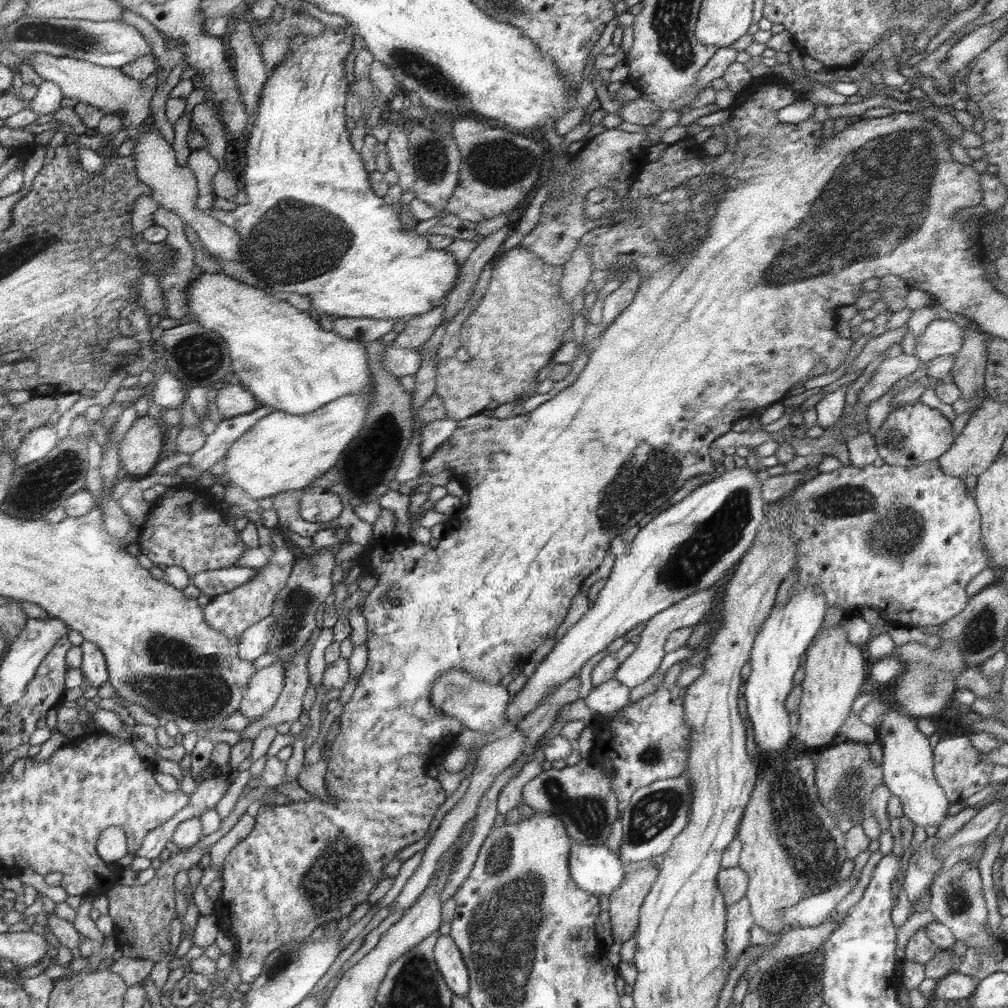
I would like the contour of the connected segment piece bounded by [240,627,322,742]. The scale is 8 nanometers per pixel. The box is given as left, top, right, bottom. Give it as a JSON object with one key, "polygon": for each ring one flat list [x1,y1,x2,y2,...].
{"polygon":[[316,627,313,630,303,649,297,651,296,657,288,665,286,683,278,703,272,708,272,711,246,726,242,731,240,741,253,742,265,728,275,728,282,723,294,723,299,720,303,712,304,694,309,686,309,676,306,668,309,658,308,652,312,649,313,643,318,638,321,630,322,627]]}

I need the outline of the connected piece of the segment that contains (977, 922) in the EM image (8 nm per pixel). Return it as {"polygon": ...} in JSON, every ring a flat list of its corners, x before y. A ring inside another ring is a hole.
{"polygon":[[957,861,954,866,942,871,932,882,932,897,929,911,936,917,936,921,945,924,960,940,964,940,968,947,989,949,993,940,985,933,983,924,988,918,988,909,983,895,983,882,976,865,968,861]]}

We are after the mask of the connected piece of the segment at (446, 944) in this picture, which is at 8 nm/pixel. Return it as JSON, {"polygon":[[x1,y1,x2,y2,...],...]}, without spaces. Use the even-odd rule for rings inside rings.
{"polygon":[[440,935,435,944,435,964,454,996,470,994,470,973,462,952,449,935]]}

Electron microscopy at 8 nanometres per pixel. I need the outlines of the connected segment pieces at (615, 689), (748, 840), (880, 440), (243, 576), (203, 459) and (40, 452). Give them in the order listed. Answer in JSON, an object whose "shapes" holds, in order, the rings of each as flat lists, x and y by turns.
{"shapes":[[[615,679,600,684,590,691,585,699,593,714,606,715,624,709,630,702,630,689]],[[793,737,792,744,788,744,788,748,785,748,784,752,765,752,762,754,761,751,758,754,758,760,762,764,760,766,760,778,756,780,756,788,752,789,748,804,744,808,742,823,739,825,738,838,743,844,742,854,739,856,739,867,747,872,747,876,750,876,745,897,749,900,753,924,758,924,772,939,777,939,781,934,781,930,783,930,783,922,781,921,783,912,798,904,800,900,827,891,837,883,838,870,846,860,846,850,844,850,845,833,837,828,836,824,834,824,836,821,830,816,831,812,828,812,828,809,823,805,818,786,815,784,815,755,812,754,811,750,807,750,804,744,798,744,796,738]],[[921,401,892,408,874,436,877,450,886,464,902,468,938,460,952,446,956,437,952,423,938,409]],[[228,567,220,570,208,570,193,576,190,582,204,594,215,597,234,590,255,577,257,570,248,567]],[[259,406,248,414,224,419,217,424,215,431,203,438,203,445,191,454,190,466,204,473,216,462,226,458,229,446,245,432,248,432,258,420,270,414,273,408]],[[55,422,32,429,25,434,15,452,15,464,25,465,44,458,60,439,56,433]]]}

